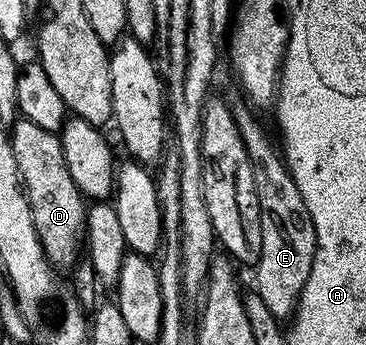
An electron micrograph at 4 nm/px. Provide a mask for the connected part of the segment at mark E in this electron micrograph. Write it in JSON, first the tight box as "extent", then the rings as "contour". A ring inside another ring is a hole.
{"extent":[229,102,317,322],"contour":[[[245,102],[230,103],[229,109],[235,118],[235,126],[239,126],[239,138],[243,138],[243,146],[247,150],[247,168],[248,171],[253,171],[251,183],[257,195],[257,205],[263,213],[259,237],[261,256],[255,265],[255,291],[259,298],[263,298],[263,302],[267,302],[267,310],[271,310],[271,314],[285,322],[292,317],[303,286],[311,274],[311,266],[317,253],[315,226],[284,159],[279,155],[274,141],[273,144],[269,141],[264,126],[257,121],[257,116],[253,113],[256,111]]]}

